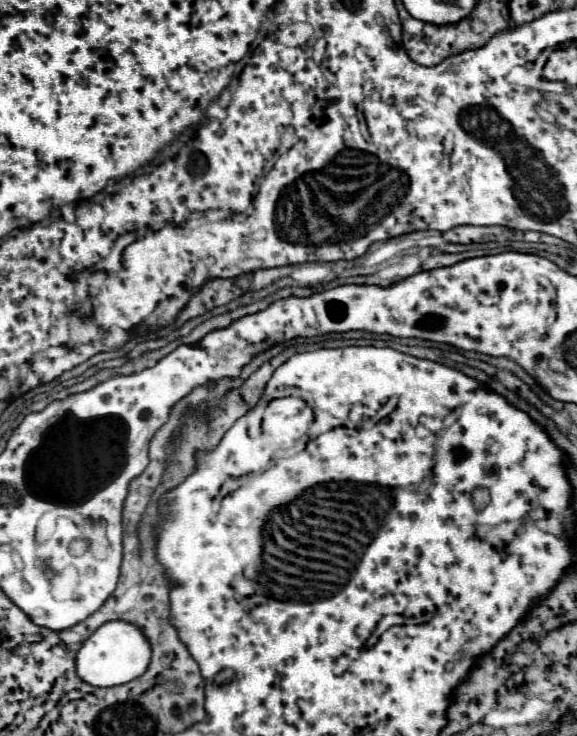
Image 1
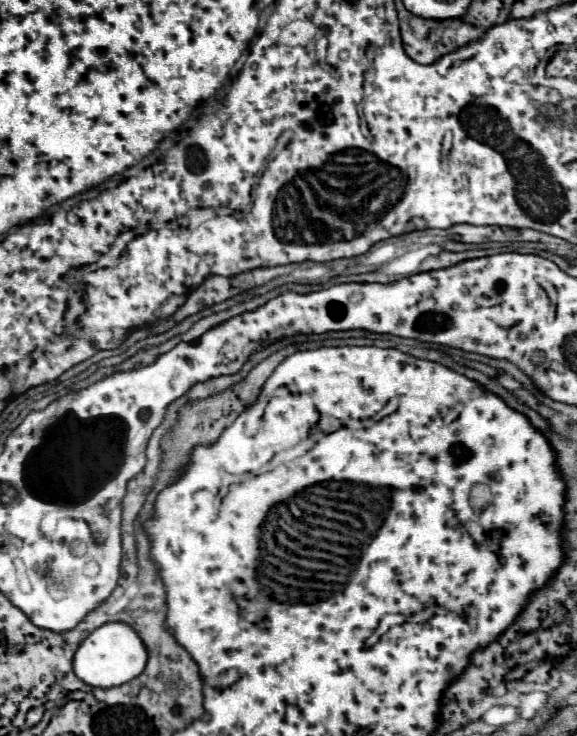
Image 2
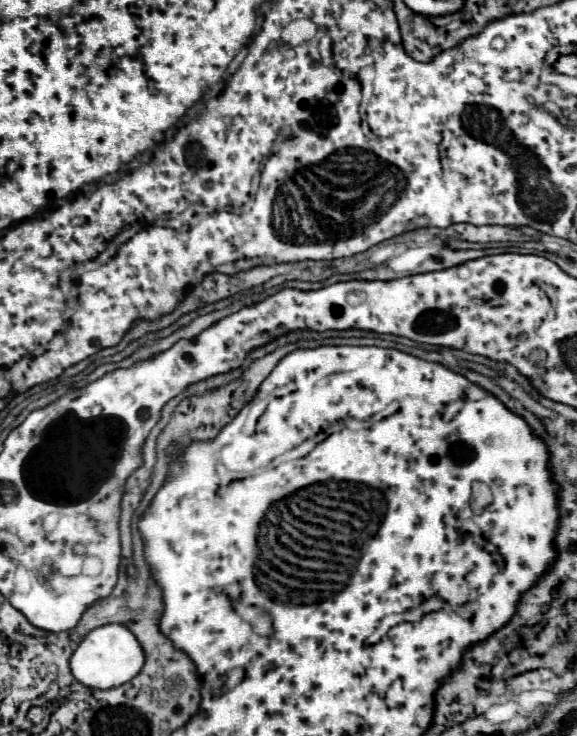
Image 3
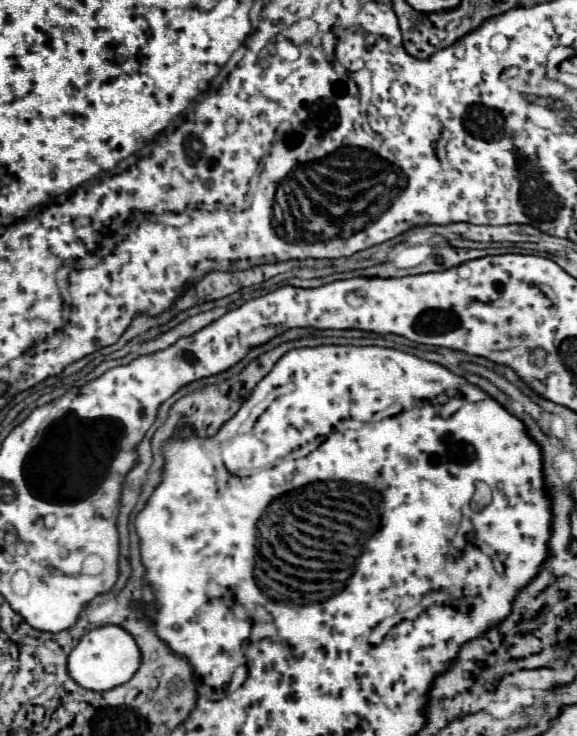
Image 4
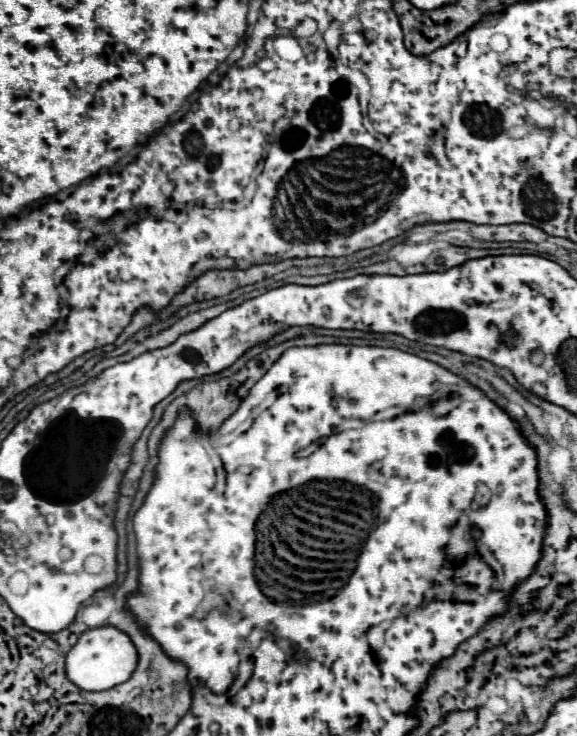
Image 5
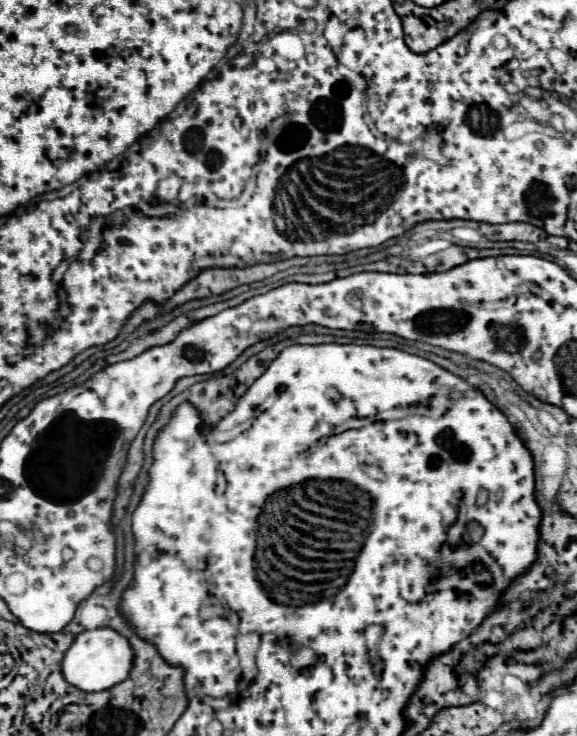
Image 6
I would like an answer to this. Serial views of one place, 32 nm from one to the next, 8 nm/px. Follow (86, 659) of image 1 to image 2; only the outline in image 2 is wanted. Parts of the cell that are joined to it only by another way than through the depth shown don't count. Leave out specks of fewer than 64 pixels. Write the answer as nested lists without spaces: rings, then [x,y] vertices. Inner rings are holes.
[[[110,622],[90,632],[86,640],[78,646],[72,660],[72,670],[78,680],[82,680],[92,688],[112,688],[126,684],[138,674],[142,674],[146,660],[148,660],[148,650],[142,644],[140,636],[124,622]]]

